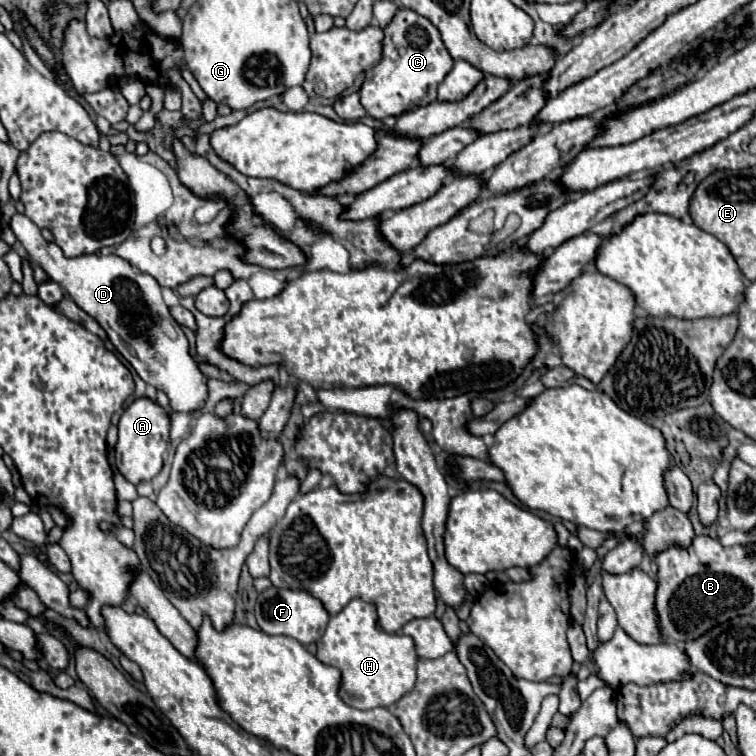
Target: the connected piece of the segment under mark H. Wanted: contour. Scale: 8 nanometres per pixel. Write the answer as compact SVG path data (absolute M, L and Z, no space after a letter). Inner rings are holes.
M351 600L327 624L323 638L317 642L317 660L335 666L341 672L339 696L345 704L369 710L377 706L391 706L415 686L417 654L413 640L405 634L381 632L377 626L377 612L373 604Z

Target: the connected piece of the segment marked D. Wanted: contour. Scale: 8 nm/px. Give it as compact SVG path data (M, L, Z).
M25 214L13 216L11 230L25 246L31 262L43 268L51 280L69 292L81 310L85 310L101 324L113 346L135 368L141 380L169 396L173 410L189 414L191 410L199 410L205 404L205 376L201 374L195 358L189 354L189 342L181 326L169 314L169 308L161 296L161 286L155 278L131 268L127 260L113 254L67 258L57 244L43 240L41 230Z

